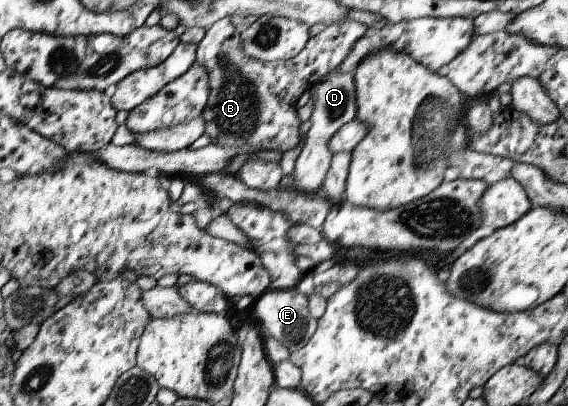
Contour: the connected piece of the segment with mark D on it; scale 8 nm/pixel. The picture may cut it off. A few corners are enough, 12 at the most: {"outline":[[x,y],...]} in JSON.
{"outline":[[349,72],[311,88],[311,128],[297,158],[297,190],[319,192],[329,140],[357,118]]}

